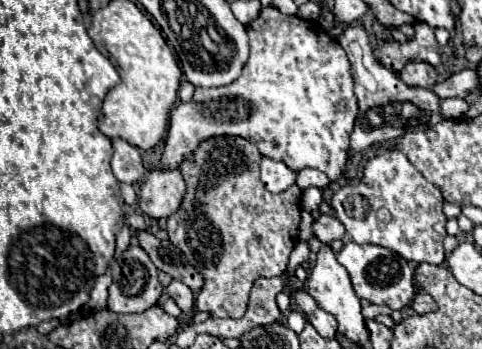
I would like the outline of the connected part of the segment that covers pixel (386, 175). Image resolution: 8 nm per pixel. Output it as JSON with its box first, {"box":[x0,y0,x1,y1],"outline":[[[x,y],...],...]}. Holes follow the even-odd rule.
{"box":[331,149,445,265],"outline":[[[389,149],[370,159],[357,187],[345,185],[331,197],[335,217],[345,225],[347,237],[355,243],[373,243],[387,247],[407,261],[441,265],[445,261],[445,223],[441,191],[427,181],[401,153]],[[383,209],[383,215],[379,215]]]}

